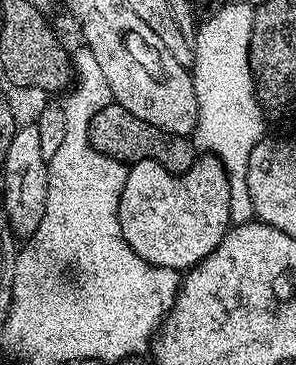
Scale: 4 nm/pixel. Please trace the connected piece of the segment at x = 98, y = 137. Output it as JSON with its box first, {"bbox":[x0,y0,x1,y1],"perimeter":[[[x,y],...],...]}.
{"bbox":[89,103,199,173],"perimeter":[[[114,103],[103,107],[95,115],[95,119],[91,119],[89,142],[96,153],[102,153],[116,161],[134,163],[139,160],[155,160],[171,173],[187,172],[199,157],[194,142],[188,136],[180,137],[178,134],[160,130]]]}

